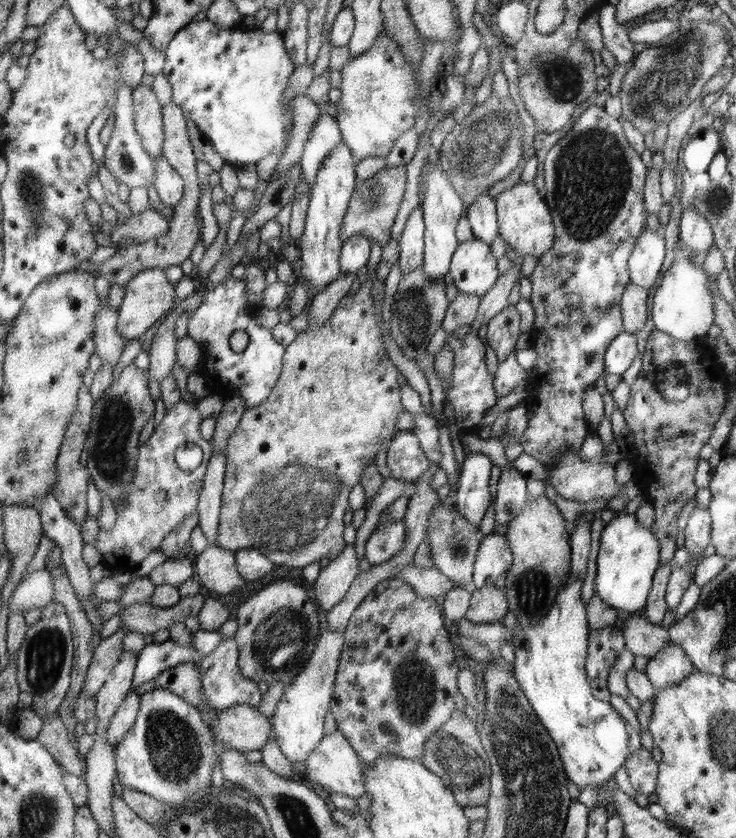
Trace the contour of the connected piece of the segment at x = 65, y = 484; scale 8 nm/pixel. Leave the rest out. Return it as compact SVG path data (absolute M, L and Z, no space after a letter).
M86 385L81 386L78 393L78 402L76 412L72 415L66 432L60 445L58 459L56 459L56 485L52 489L54 497L58 498L58 503L62 506L62 510L68 511L68 517L72 521L76 521L76 527L81 528L84 521L88 518L86 514L86 490L88 490L88 472L86 468L80 464L80 456L84 450L84 444L87 443L90 425L93 419L92 411L95 401L91 397L90 391Z

